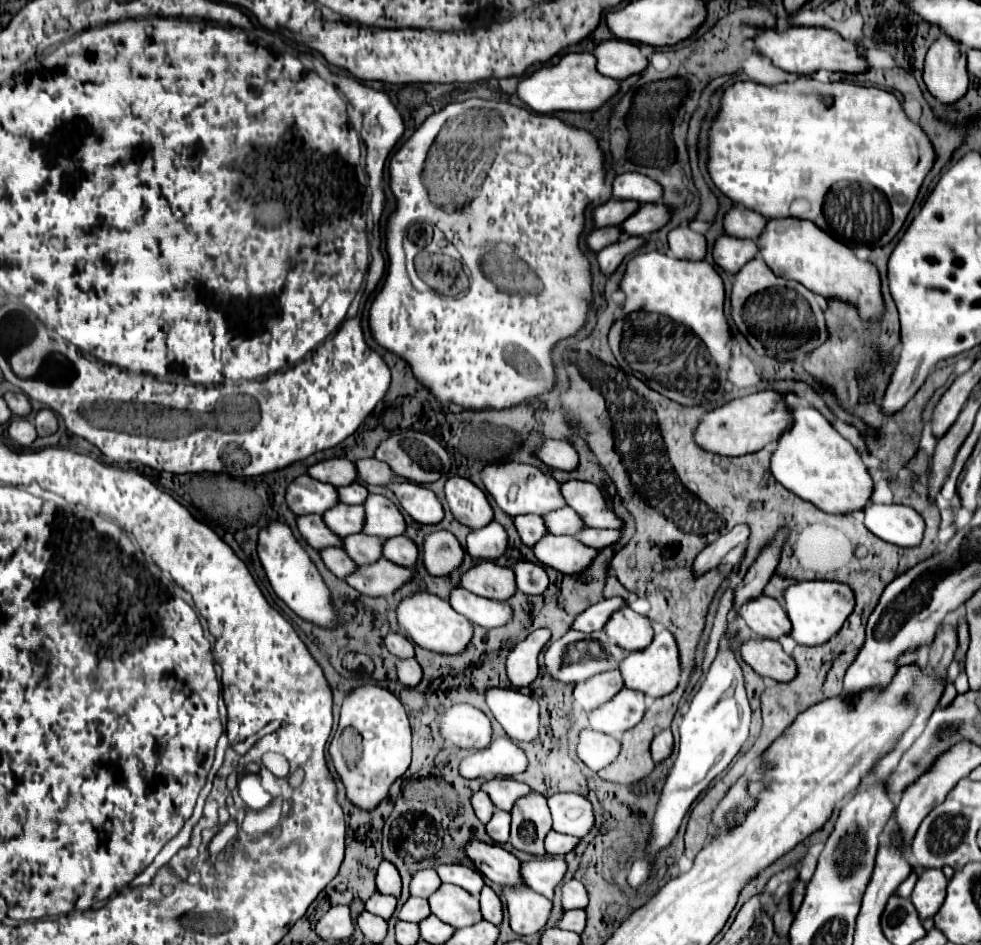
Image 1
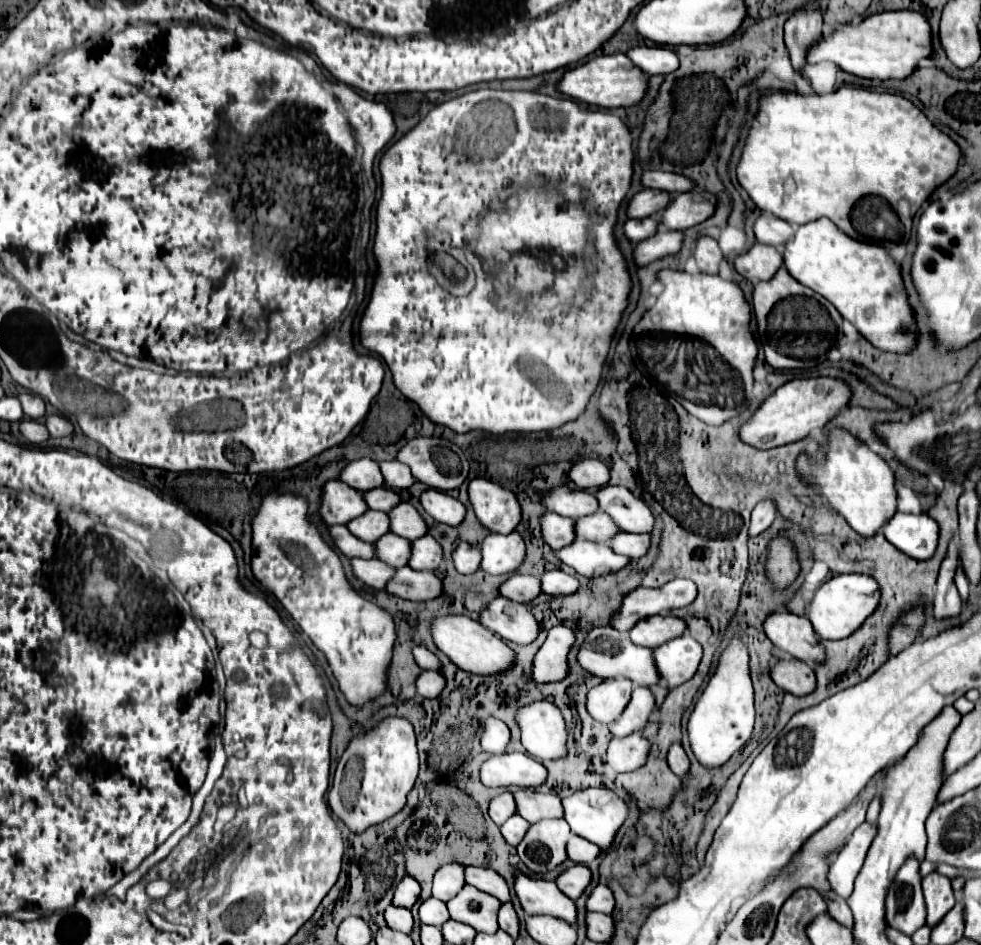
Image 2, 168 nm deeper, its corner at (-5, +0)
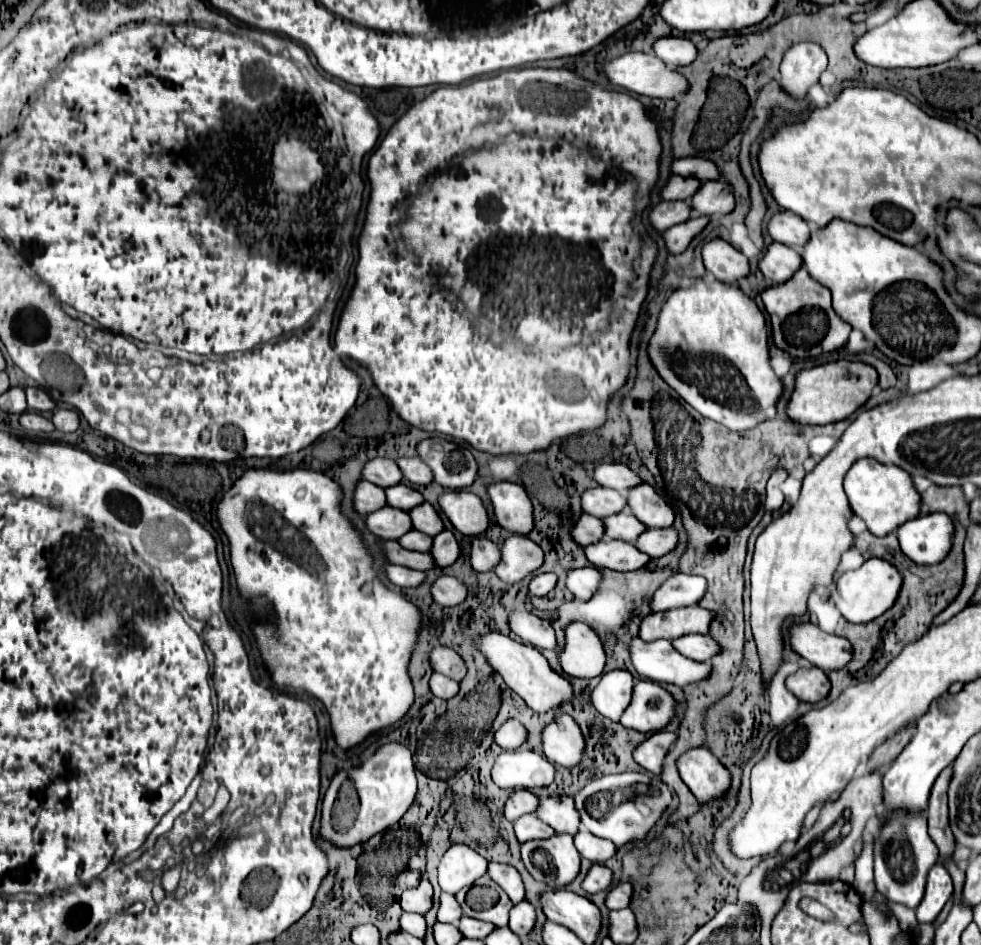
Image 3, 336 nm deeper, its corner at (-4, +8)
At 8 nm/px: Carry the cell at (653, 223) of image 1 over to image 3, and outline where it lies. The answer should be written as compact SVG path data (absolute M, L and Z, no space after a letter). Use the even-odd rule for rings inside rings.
M704 181L700 189L690 197L692 211L698 211L700 215L726 215L734 209L734 193L732 187L724 181Z

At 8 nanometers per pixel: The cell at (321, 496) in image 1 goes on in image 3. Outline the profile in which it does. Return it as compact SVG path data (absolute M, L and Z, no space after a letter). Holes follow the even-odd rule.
M360 479L356 483L354 489L354 497L352 497L352 507L358 515L366 515L376 511L378 507L384 507L386 499L384 499L384 489L376 487L374 483L368 483L364 479Z

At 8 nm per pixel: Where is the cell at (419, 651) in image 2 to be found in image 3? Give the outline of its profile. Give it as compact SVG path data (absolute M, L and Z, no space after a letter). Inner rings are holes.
M436 645L430 651L430 665L432 665L434 671L440 671L454 681L460 681L466 673L462 657L456 651L452 651L448 647L442 647L442 645Z

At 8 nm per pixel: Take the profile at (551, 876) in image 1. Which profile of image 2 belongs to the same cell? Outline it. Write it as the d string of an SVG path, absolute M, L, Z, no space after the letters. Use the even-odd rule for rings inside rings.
M575 865L557 877L557 887L571 899L579 899L581 893L591 883L591 869L585 865Z

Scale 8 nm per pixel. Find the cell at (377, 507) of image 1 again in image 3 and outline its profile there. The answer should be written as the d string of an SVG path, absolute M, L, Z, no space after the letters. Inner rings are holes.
M424 501L424 503L416 505L414 509L410 509L408 515L410 515L410 519L412 519L412 527L414 527L416 531L420 531L420 533L438 535L438 533L444 529L438 513L434 511L434 507L432 507L428 501Z

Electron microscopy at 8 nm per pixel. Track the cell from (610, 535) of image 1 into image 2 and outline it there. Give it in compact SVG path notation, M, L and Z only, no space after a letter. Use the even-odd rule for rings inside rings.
M617 533L613 539L613 551L627 555L631 559L641 559L647 555L651 547L651 535L637 535L637 533Z

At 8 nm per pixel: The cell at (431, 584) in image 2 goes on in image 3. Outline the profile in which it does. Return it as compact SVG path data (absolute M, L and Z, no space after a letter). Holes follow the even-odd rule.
M442 575L438 577L432 587L430 587L432 599L444 607L454 607L456 603L460 603L460 599L464 599L466 591L464 591L464 583L460 583L454 577Z

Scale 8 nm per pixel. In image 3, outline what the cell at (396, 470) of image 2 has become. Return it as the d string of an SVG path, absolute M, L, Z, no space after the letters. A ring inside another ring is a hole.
M400 457L400 459L396 459L396 465L400 467L404 479L414 485L426 485L432 481L430 467L424 461L420 461L418 457Z

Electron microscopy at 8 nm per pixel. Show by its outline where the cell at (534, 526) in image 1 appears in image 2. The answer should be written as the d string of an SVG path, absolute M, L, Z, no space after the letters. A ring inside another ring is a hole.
M547 513L541 519L543 539L557 551L577 539L575 535L575 519L561 517L557 513Z

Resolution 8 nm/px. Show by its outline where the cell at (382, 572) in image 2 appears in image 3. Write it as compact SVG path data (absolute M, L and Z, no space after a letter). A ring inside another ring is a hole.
M384 565L382 571L386 573L388 581L398 585L398 587L416 587L424 581L424 573L420 571L414 571L414 569L408 569L408 567L402 567L402 565Z

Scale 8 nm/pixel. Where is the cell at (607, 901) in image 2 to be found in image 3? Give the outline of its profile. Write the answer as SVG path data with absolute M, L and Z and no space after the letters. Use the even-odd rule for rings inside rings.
M618 883L618 885L610 887L604 903L608 909L624 909L630 903L630 895L632 895L632 885L630 883Z

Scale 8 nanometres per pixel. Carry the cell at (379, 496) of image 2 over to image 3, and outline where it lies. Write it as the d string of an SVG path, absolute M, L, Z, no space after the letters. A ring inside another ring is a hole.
M402 483L384 489L384 493L386 493L386 503L388 503L390 507L404 509L404 511L410 511L416 503L422 503L422 501L424 501L422 495L420 495L416 489L406 487L406 485L402 485Z

